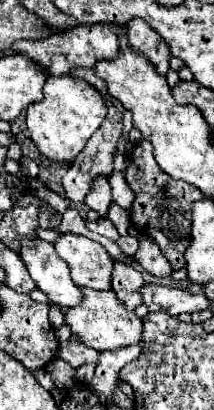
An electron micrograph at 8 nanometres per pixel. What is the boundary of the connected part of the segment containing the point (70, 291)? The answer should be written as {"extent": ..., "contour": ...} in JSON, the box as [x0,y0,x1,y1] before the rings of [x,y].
{"extent":[20,239,84,309],"contour":[[[22,239],[20,243],[20,259],[28,267],[30,277],[36,281],[38,289],[44,291],[52,303],[64,309],[80,305],[80,301],[84,299],[82,289],[74,285],[68,263],[60,261],[54,245],[42,239]]]}

